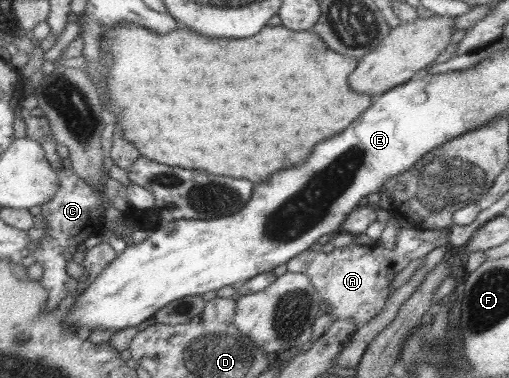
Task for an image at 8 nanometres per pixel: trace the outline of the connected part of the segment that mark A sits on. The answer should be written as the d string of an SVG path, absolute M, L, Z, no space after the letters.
M377 212L377 221L383 226L389 219L397 221L398 230L394 247L386 249L382 245L351 244L344 248L334 247L330 253L303 250L286 262L288 272L306 275L317 293L327 305L327 314L333 320L351 320L356 329L378 316L393 293L389 284L397 271L406 267L410 260L425 256L438 245L448 245L449 228L436 230L416 228L401 223L392 212Z

